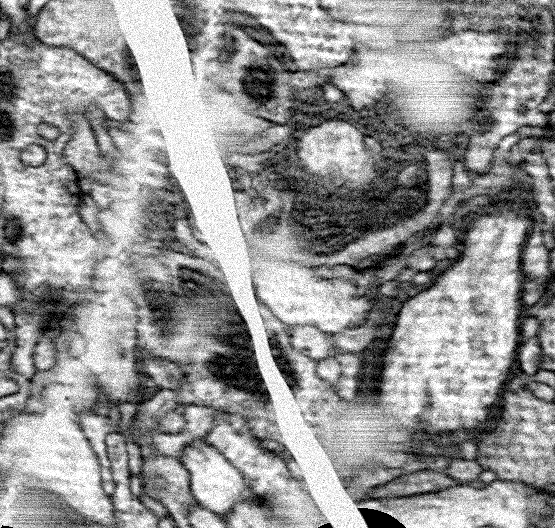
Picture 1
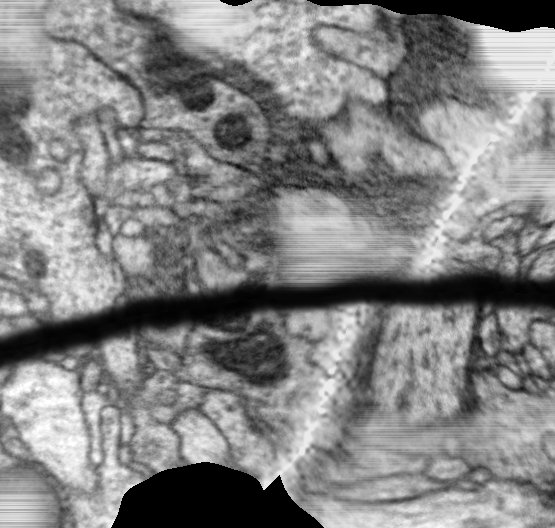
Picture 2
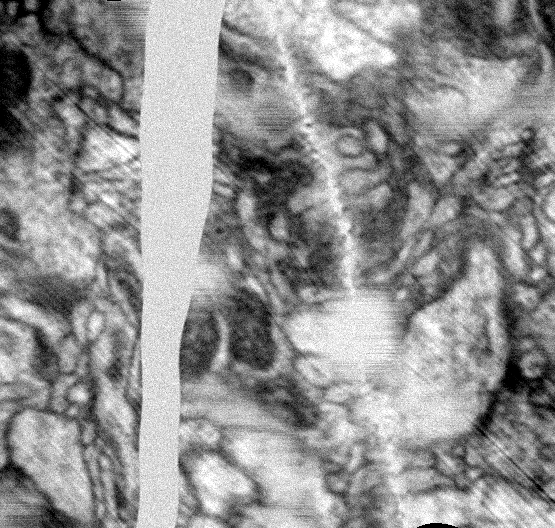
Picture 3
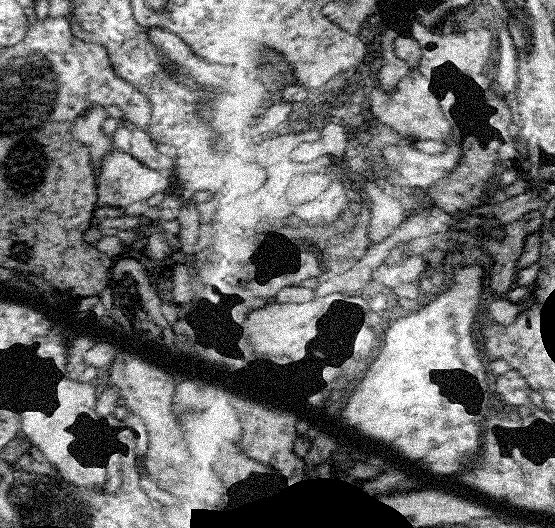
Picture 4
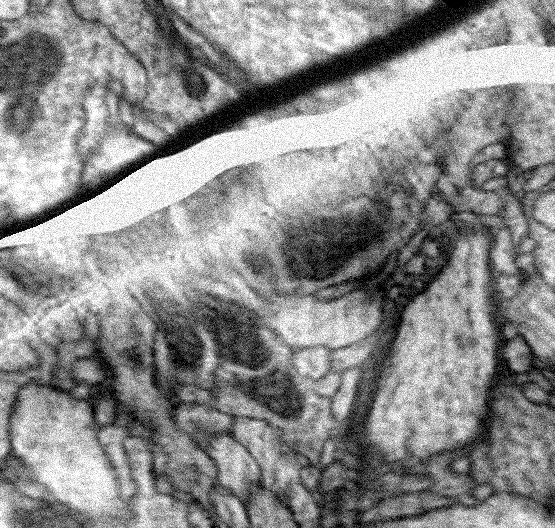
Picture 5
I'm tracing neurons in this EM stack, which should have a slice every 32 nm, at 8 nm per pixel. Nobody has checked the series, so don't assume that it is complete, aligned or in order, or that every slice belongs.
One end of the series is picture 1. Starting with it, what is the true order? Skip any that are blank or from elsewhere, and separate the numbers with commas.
1, 2, 5, 3, 4

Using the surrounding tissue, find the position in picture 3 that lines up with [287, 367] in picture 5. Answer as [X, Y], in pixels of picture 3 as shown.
[292, 372]

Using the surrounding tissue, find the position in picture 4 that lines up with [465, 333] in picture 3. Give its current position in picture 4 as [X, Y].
[438, 353]

